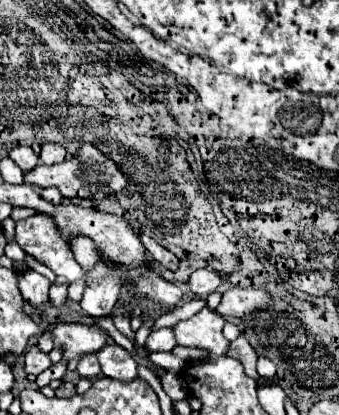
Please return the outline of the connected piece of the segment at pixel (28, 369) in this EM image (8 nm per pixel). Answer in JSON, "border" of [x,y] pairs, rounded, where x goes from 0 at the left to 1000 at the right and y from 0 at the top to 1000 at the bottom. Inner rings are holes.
{"border":[[[88,834],[83,848],[77,848],[77,882],[71,882],[71,896],[112,906],[112,901],[130,896],[142,882],[147,882],[142,853],[124,853],[124,848],[112,843],[112,834]]]}

